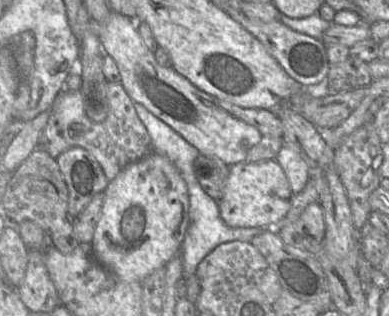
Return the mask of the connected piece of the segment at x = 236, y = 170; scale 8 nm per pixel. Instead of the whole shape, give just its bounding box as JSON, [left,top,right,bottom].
[217,161,293,228]

